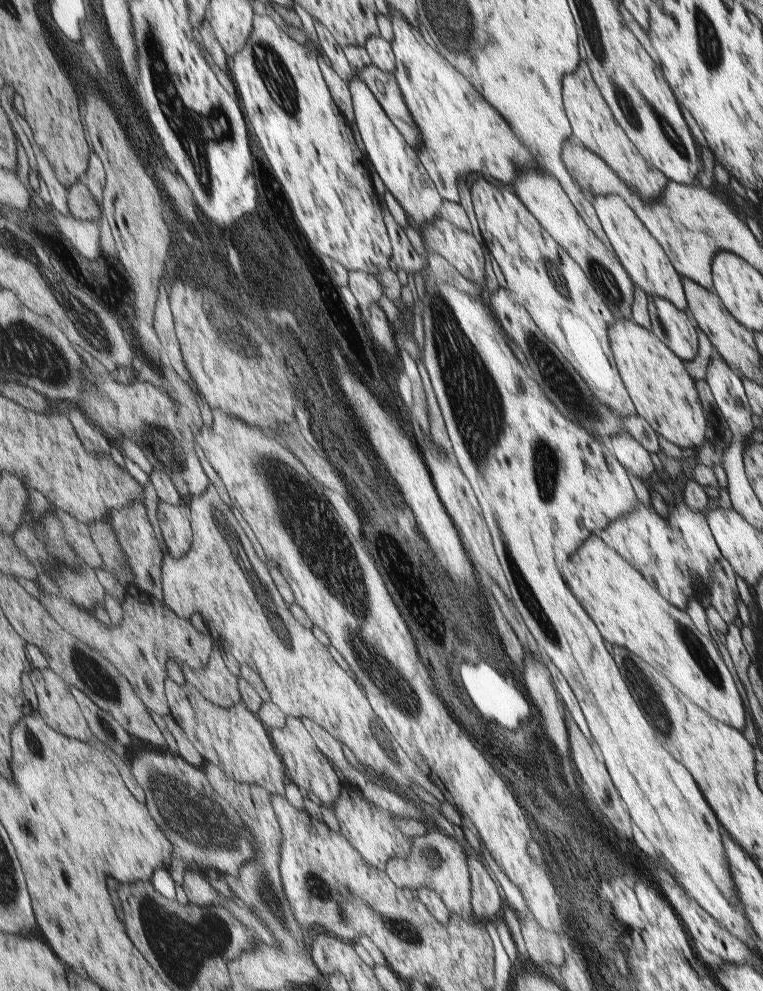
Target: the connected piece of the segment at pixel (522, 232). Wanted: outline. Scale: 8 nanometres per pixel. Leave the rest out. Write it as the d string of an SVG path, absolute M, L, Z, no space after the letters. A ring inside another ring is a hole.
M477 176L469 181L468 187L483 244L499 266L512 300L526 308L538 329L579 373L600 403L620 415L635 415L608 345L606 332L615 320L611 311L579 266L553 242L553 237L543 230L526 205L495 183ZM555 282L561 282L559 288Z

